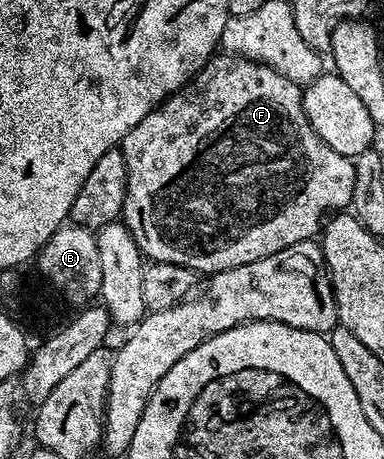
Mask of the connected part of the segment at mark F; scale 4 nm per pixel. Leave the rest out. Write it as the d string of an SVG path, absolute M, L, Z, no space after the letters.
M216 54L212 56L211 61L197 73L194 78L182 90L175 93L174 96L168 96L161 104L156 104L149 114L145 114L145 118L141 118L141 122L137 122L137 126L133 126L133 130L129 130L129 134L125 134L121 145L121 151L125 159L127 159L127 189L125 190L125 202L123 203L123 211L121 213L121 223L128 228L129 234L136 242L136 246L146 257L148 261L157 263L173 263L179 267L190 268L196 273L210 274L213 272L224 272L225 270L233 270L233 266L245 266L249 262L257 262L257 258L269 258L269 254L277 254L281 250L285 250L289 246L293 246L297 242L305 242L306 240L315 240L320 235L321 229L325 221L332 214L339 214L350 205L353 198L353 182L355 181L355 161L345 154L337 154L337 150L333 150L333 146L326 144L313 130L313 126L309 122L309 118L303 109L303 88L289 78L282 76L274 68L267 64L262 64L257 60L253 60L247 56L232 54Z

